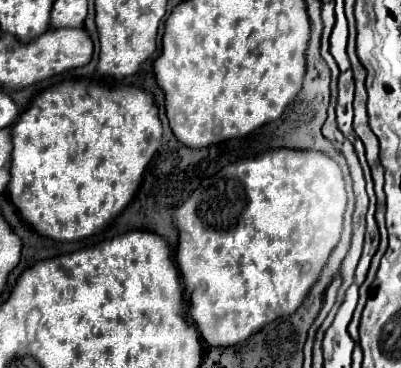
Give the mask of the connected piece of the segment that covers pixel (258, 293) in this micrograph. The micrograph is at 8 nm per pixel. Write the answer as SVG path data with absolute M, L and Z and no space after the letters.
M274 150L274 152L266 152L260 154L256 158L248 158L248 160L240 160L234 164L228 164L226 168L222 168L218 174L206 178L194 192L192 196L174 212L174 226L178 230L178 248L176 248L176 266L180 270L182 276L182 284L184 284L184 294L186 300L190 302L188 312L190 316L194 314L194 322L196 328L200 332L200 336L210 344L210 346L236 346L240 342L244 342L250 334L262 330L266 324L270 324L276 318L282 316L290 316L298 310L298 306L302 304L302 300L306 298L306 294L310 292L310 288L314 286L314 282L318 280L320 270L324 268L332 248L338 244L340 234L342 234L342 216L344 216L344 208L346 208L346 188L344 188L344 178L340 172L340 166L328 158L322 152L314 152L314 150Z

